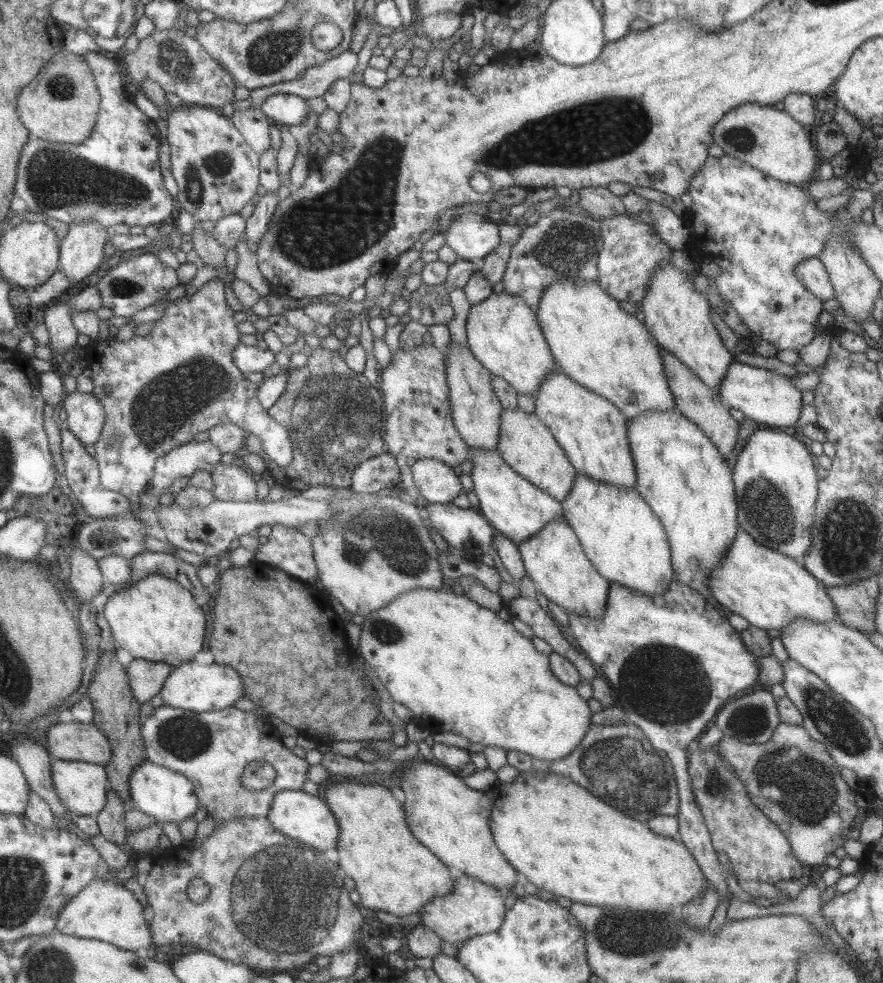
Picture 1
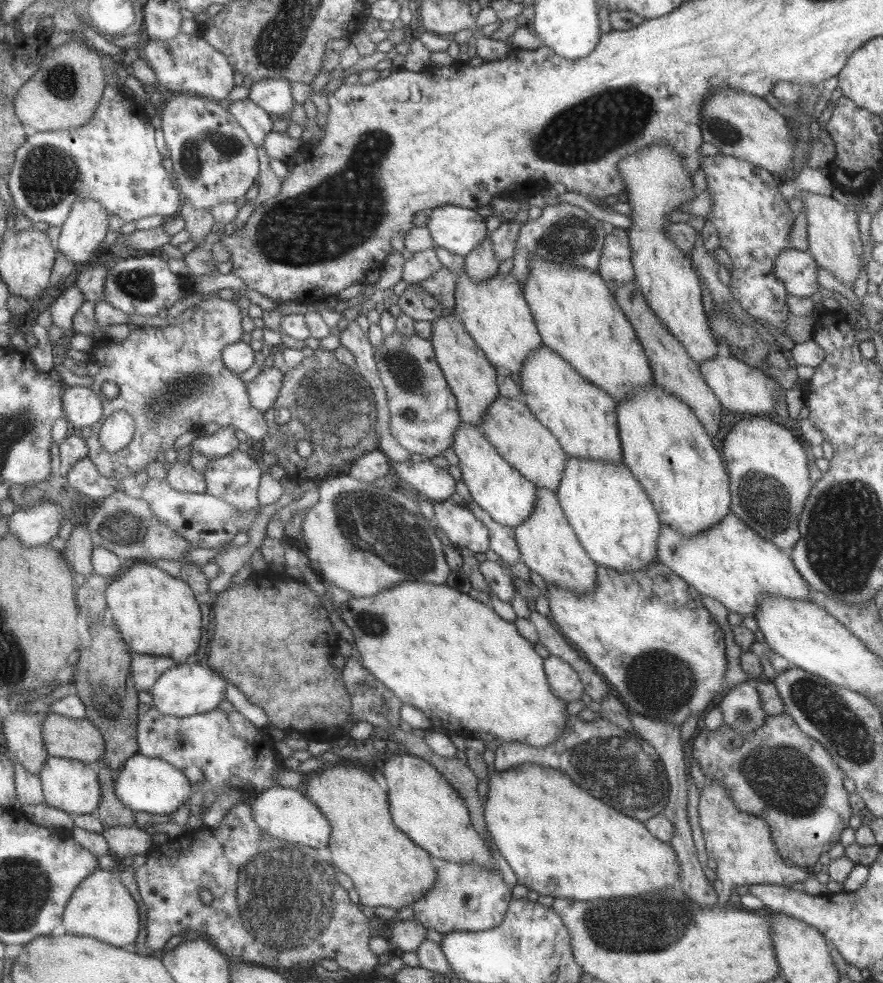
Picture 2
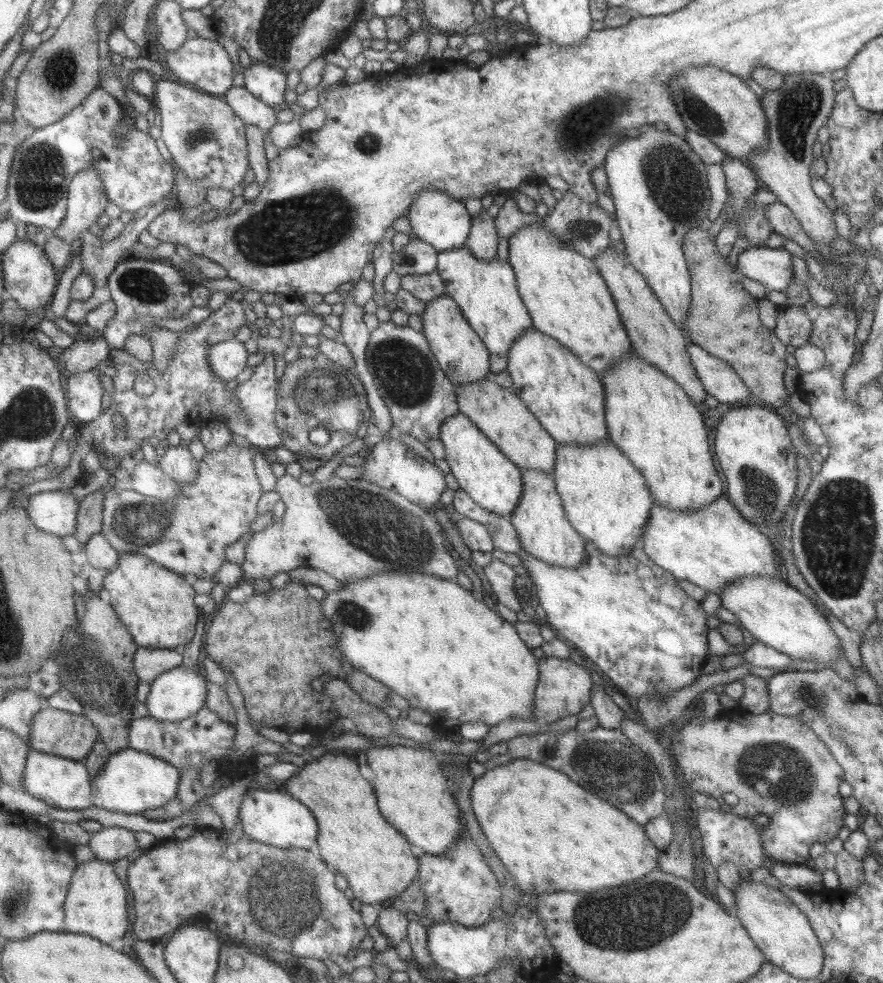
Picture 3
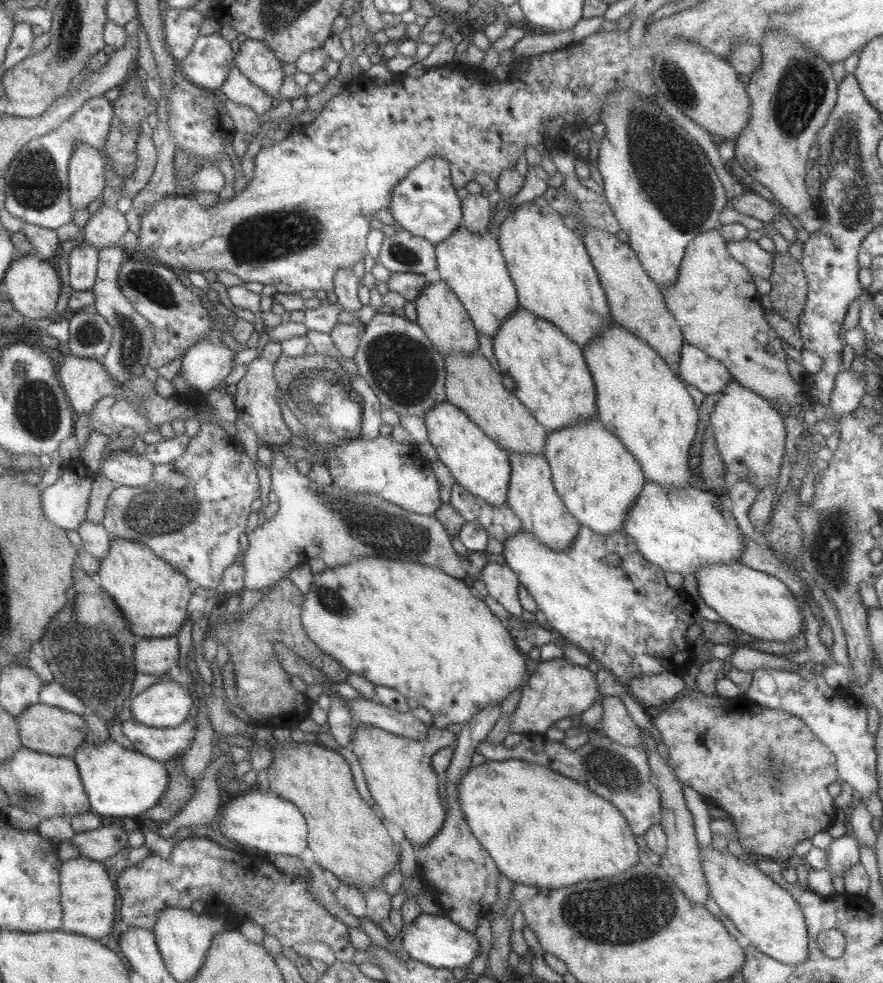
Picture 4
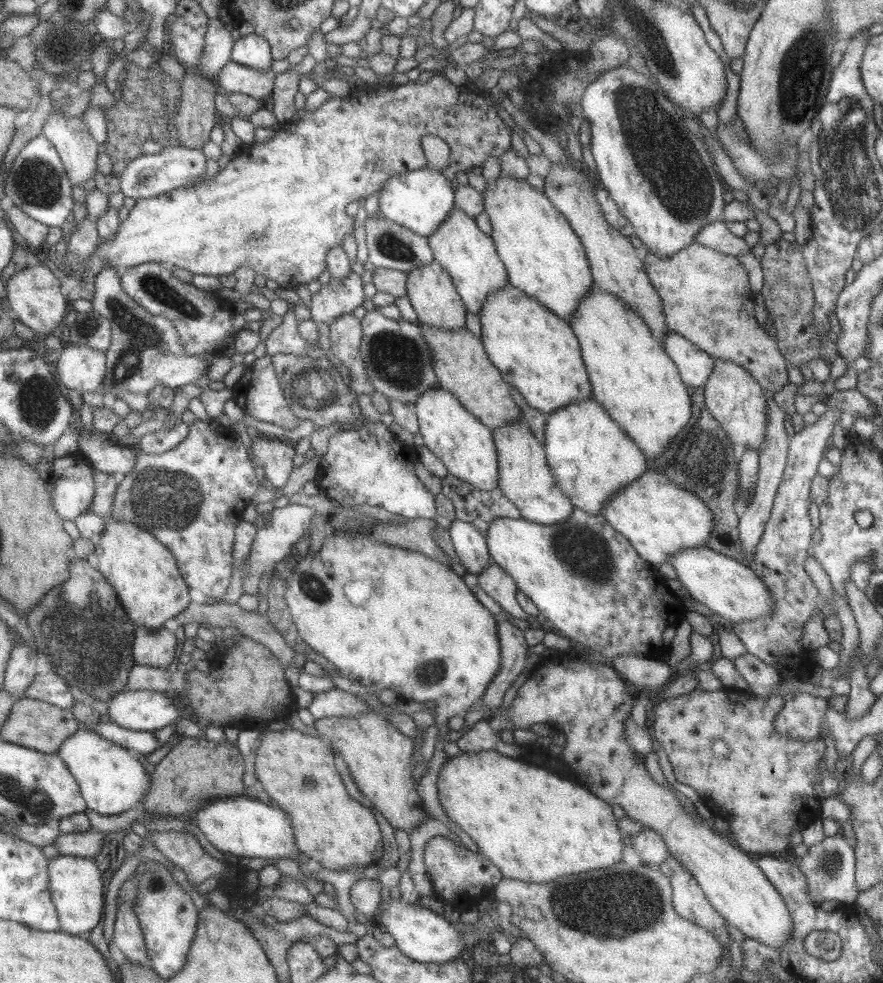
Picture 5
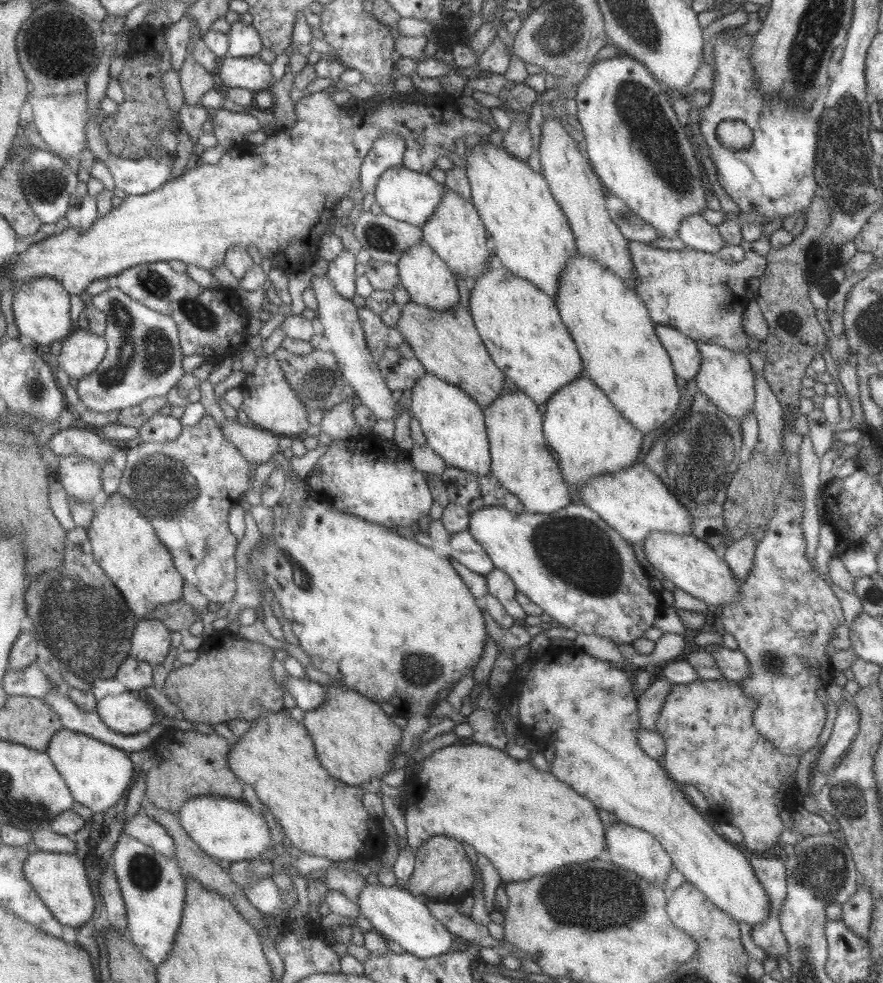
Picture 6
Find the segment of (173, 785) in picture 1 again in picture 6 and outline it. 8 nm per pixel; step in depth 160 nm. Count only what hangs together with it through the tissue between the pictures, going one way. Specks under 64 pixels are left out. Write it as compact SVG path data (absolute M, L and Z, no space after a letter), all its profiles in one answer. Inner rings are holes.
M63 729L53 736L46 751L70 785L76 802L92 808L97 814L117 804L133 784L135 764L128 757L129 752L97 740L87 733Z

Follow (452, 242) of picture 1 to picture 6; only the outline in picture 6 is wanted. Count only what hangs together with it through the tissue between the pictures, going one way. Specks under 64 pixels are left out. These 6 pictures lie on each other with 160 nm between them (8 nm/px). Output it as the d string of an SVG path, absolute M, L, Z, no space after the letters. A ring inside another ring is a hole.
M401 164L385 169L378 176L372 193L374 202L380 206L383 214L395 220L421 227L427 217L431 216L435 206L439 204L444 189L442 186L443 184L431 179L428 173L413 172Z

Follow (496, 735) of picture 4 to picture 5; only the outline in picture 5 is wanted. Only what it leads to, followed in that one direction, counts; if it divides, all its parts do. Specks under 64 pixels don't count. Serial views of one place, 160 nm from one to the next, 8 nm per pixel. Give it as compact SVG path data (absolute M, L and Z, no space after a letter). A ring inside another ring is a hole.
M543 656L543 671L531 672L526 681L517 689L517 694L512 704L491 717L488 722L490 727L499 734L501 729L512 732L515 729L529 729L537 722L548 722L559 726L556 732L564 734L565 746L562 746L561 760L575 772L580 772L588 778L588 789L591 794L604 800L609 805L620 806L626 812L627 818L641 824L642 829L656 832L665 843L668 856L678 862L695 880L703 891L709 905L731 927L737 928L745 937L765 944L767 948L781 948L793 936L793 920L785 909L785 902L772 887L767 877L759 870L756 861L751 859L745 851L732 843L726 835L718 834L714 828L707 825L706 820L701 820L687 812L679 800L663 785L651 779L641 761L636 761L636 752L627 742L624 722L630 718L633 706L634 691L625 682L618 672L609 664L573 660L573 672L563 670L563 666L555 664L549 656Z

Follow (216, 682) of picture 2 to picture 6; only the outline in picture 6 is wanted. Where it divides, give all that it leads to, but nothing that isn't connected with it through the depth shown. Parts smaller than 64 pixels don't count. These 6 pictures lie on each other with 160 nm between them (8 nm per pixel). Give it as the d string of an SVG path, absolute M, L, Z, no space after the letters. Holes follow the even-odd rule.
M129 690L120 695L107 695L99 700L98 705L98 713L103 722L115 732L125 735L149 731L151 724L155 724L155 720L157 720L157 710L155 709L154 704L143 693L131 692Z

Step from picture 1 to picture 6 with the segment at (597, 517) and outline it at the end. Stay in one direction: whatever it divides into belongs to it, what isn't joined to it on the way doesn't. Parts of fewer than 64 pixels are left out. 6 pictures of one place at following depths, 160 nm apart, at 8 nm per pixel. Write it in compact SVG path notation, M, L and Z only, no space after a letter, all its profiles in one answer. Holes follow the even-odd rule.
M584 372L550 396L543 414L542 432L547 446L557 456L562 477L572 484L576 492L583 481L595 475L629 468L643 454L641 432L627 423L627 419L619 414L604 392Z

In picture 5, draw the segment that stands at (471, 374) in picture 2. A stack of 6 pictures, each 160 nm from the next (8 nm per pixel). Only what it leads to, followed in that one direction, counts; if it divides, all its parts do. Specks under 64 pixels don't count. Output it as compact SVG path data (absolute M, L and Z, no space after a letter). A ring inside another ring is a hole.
M433 259L430 263L417 266L406 273L406 295L416 312L419 322L429 327L457 331L465 327L465 307L455 290L450 276Z

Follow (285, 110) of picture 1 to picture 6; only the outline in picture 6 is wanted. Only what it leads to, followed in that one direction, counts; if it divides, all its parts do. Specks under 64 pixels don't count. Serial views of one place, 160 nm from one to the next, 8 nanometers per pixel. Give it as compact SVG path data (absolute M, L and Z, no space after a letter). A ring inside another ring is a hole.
M237 19L231 24L229 56L250 57L258 56L264 46L261 33L253 24L246 26L243 20Z

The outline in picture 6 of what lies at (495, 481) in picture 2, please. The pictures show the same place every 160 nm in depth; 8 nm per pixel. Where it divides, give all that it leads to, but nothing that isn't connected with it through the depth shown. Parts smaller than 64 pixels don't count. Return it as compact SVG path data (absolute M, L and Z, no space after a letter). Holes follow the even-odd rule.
M423 373L410 388L410 412L419 422L426 446L439 456L447 467L479 476L490 472L489 444L482 408L466 392L431 373Z

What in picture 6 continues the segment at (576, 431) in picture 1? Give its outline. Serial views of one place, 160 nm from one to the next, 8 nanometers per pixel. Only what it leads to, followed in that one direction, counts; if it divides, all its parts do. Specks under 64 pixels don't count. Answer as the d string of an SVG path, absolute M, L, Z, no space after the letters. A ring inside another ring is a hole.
M497 262L474 280L468 298L468 311L471 313L474 327L487 349L495 366L510 378L519 390L523 391L535 404L546 403L550 396L564 384L583 375L581 357L567 327L558 315L552 296L540 291L528 280L519 278Z

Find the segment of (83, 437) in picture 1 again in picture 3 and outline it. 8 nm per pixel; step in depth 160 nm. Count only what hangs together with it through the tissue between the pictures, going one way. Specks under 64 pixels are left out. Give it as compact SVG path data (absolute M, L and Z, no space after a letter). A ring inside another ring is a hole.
M95 369L70 374L67 381L70 411L74 422L82 425L98 419L102 415L106 392Z

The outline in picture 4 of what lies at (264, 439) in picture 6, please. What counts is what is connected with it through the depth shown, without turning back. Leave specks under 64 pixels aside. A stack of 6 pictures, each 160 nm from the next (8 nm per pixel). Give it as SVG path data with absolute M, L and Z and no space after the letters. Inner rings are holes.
M285 447L271 449L271 485L279 499L279 510L245 537L243 566L246 570L247 589L263 590L265 587L275 586L279 580L288 577L291 570L308 563L308 558L315 557L319 557L327 568L339 564L343 566L355 556L383 556L437 568L444 574L461 580L470 573L464 564L460 563L461 560L451 547L445 527L435 516L407 512L385 500L379 500L376 495L355 495L333 483L323 486L311 482L307 476L299 473L296 465L289 462Z

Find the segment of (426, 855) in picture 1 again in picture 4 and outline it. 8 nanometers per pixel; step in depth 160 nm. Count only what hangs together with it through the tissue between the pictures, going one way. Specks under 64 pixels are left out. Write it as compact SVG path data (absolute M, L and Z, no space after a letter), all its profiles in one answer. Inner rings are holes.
M273 729L273 740L268 745L273 754L273 762L267 772L269 787L280 797L297 804L302 811L308 828L306 840L315 863L331 872L340 883L355 888L372 887L377 883L376 880L382 880L388 872L398 869L398 847L391 841L375 807L369 806L355 792L349 766L341 755L315 743L295 742L291 737L291 729Z

